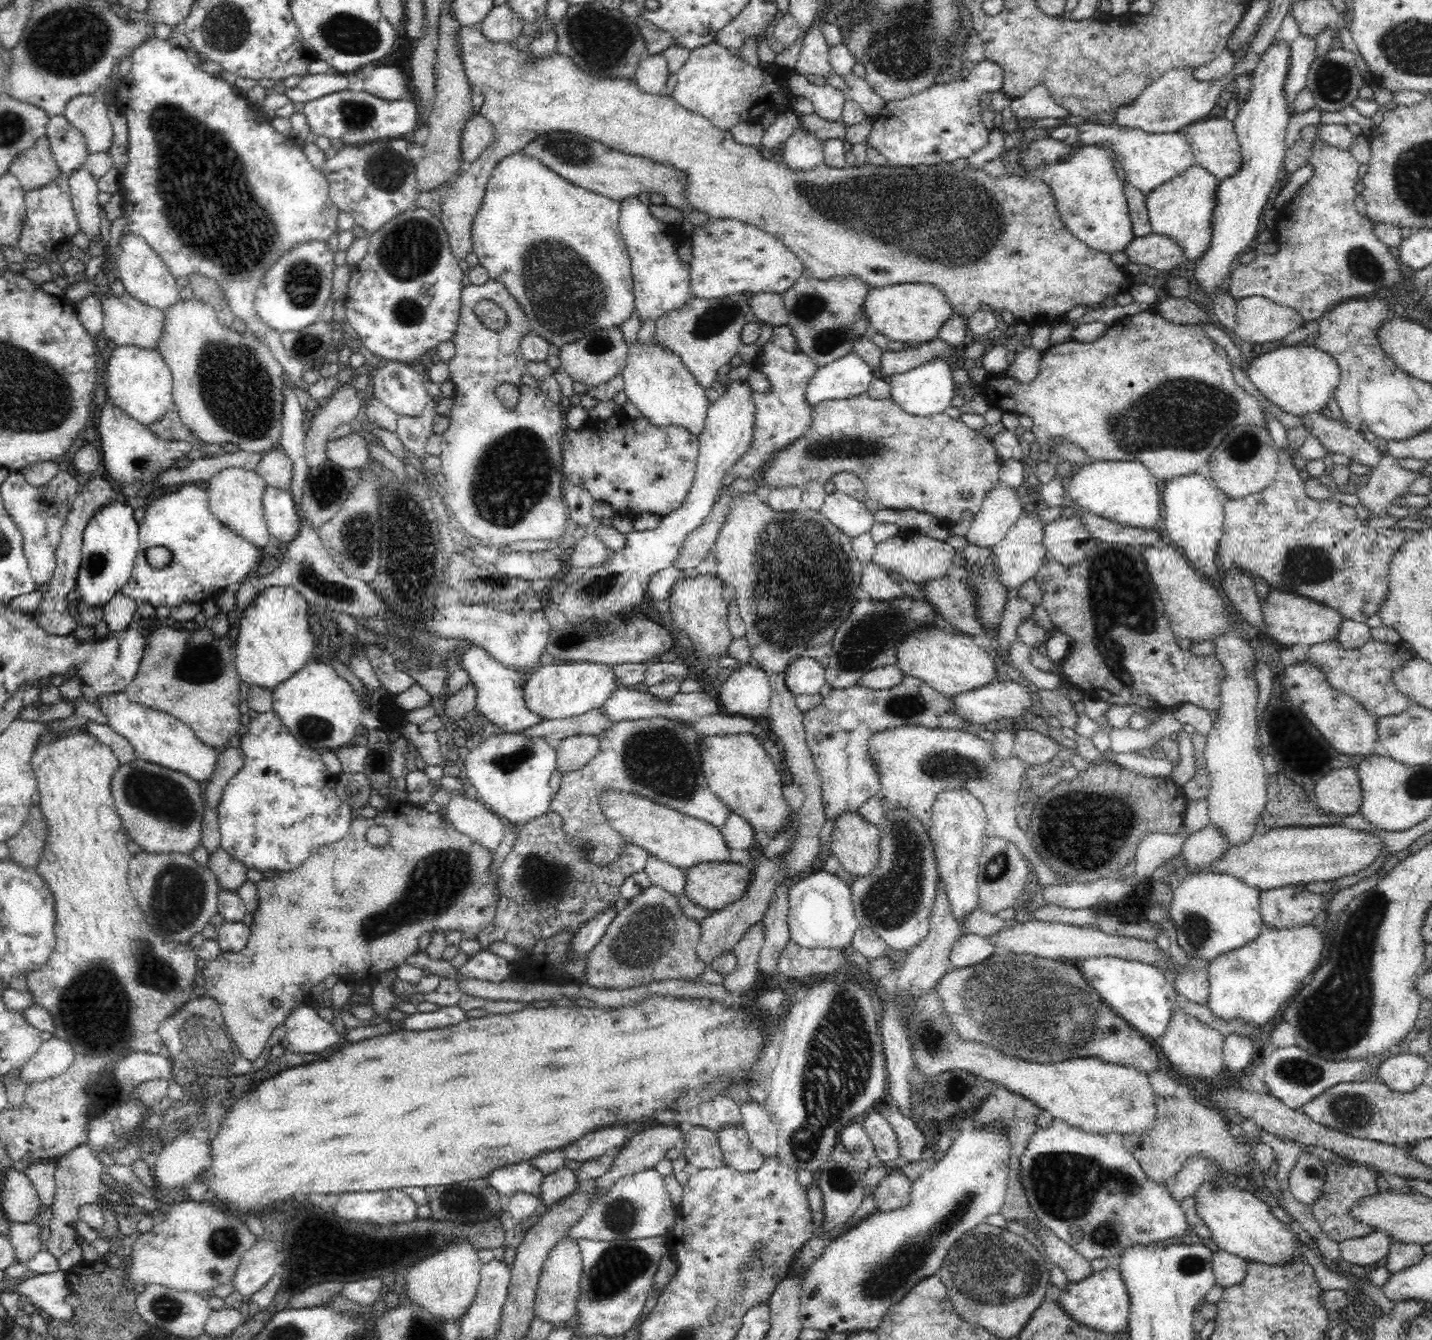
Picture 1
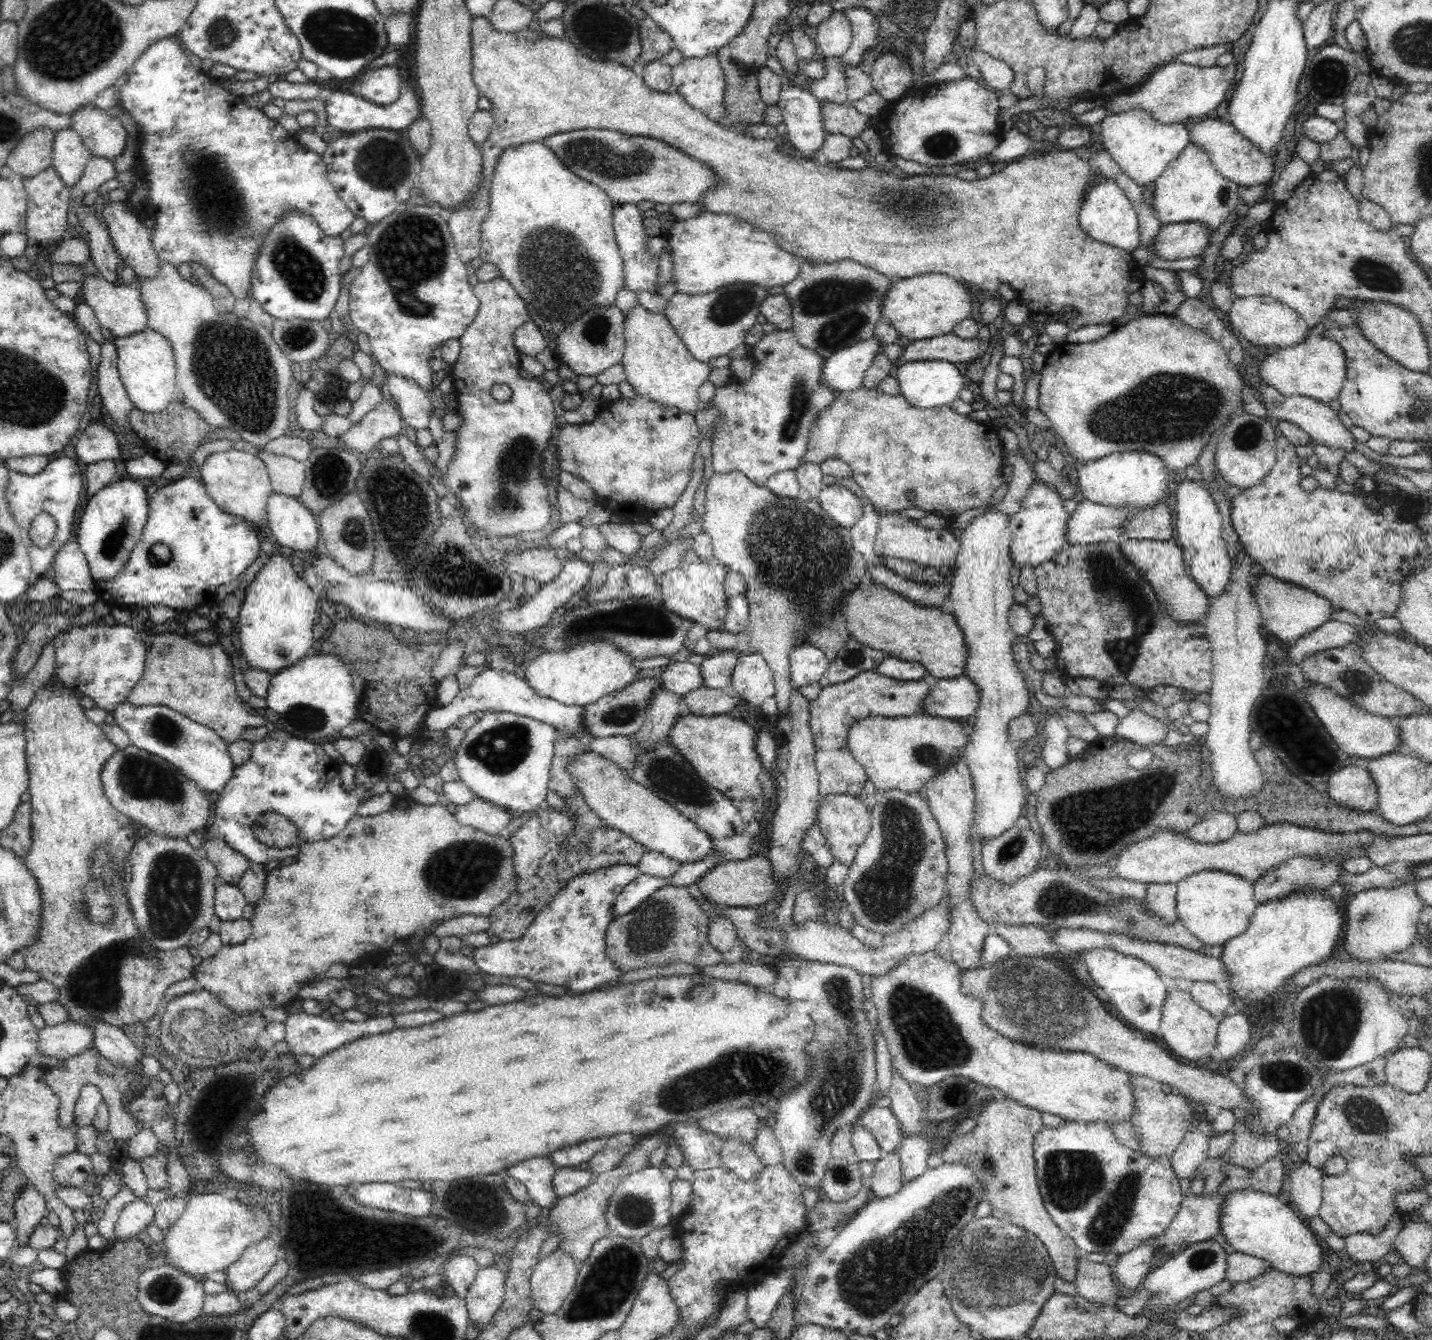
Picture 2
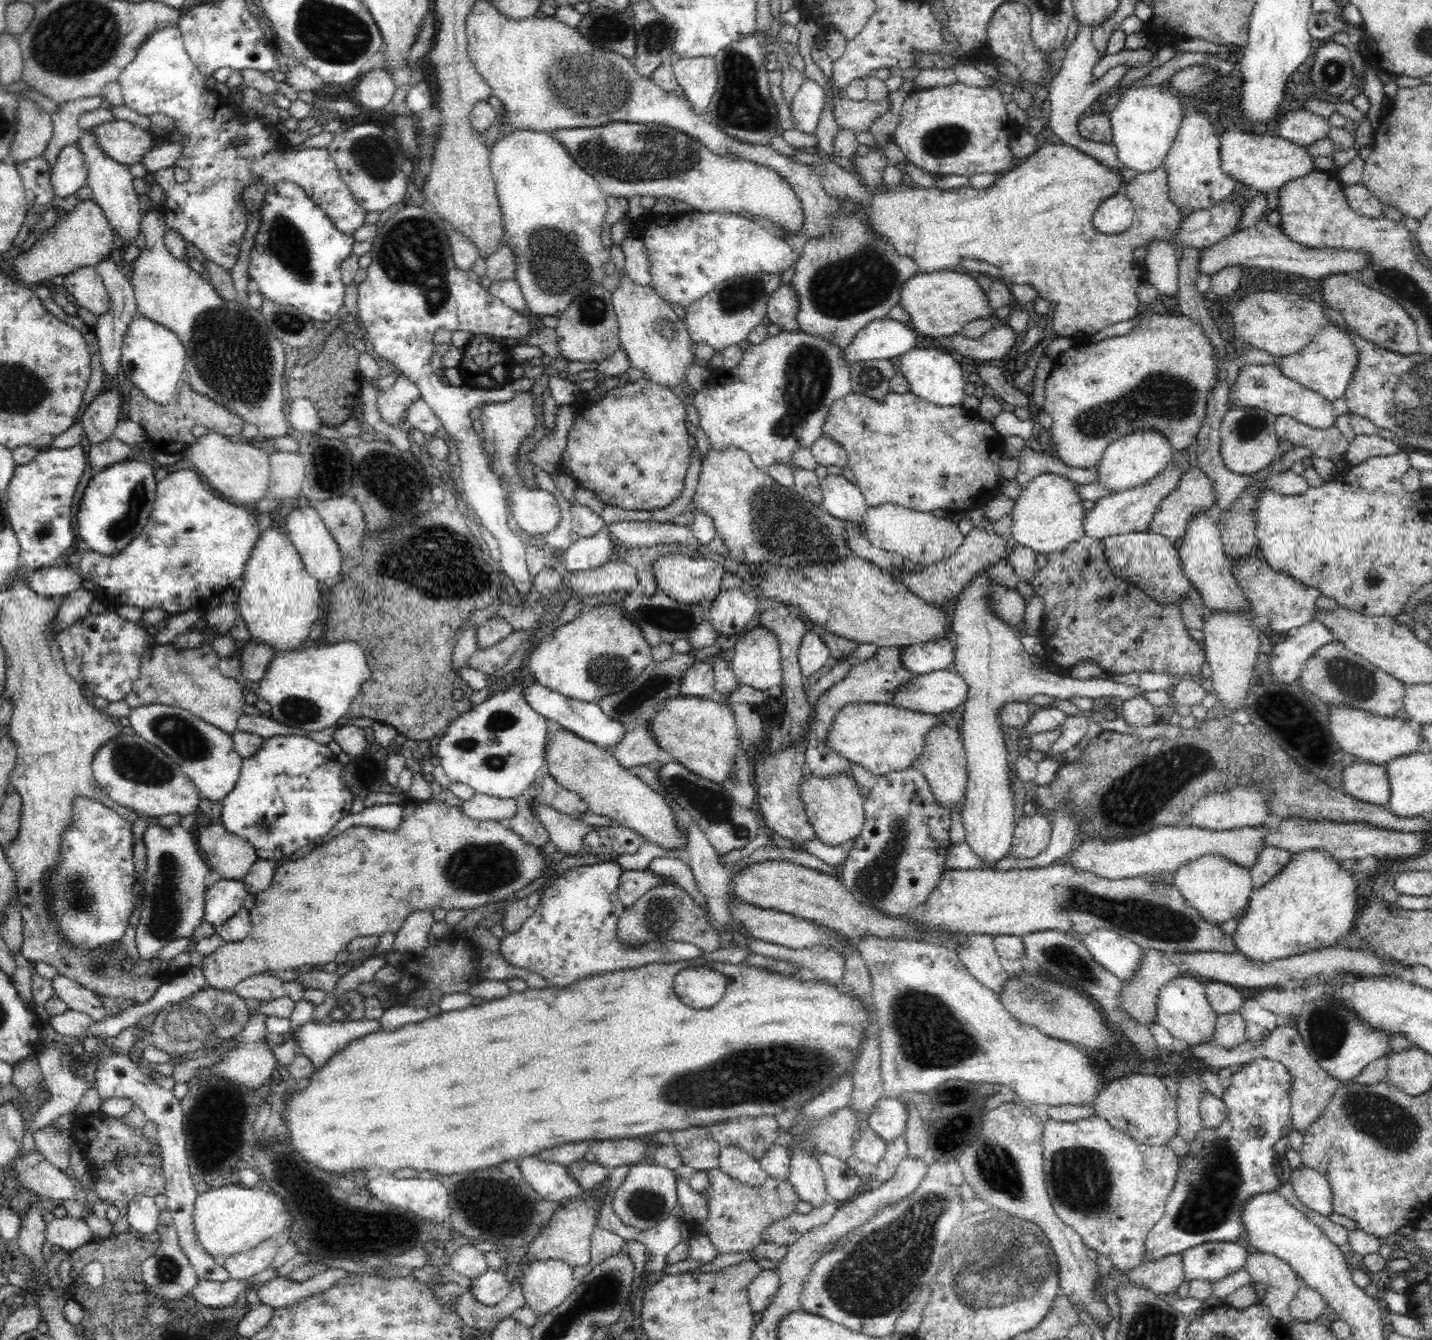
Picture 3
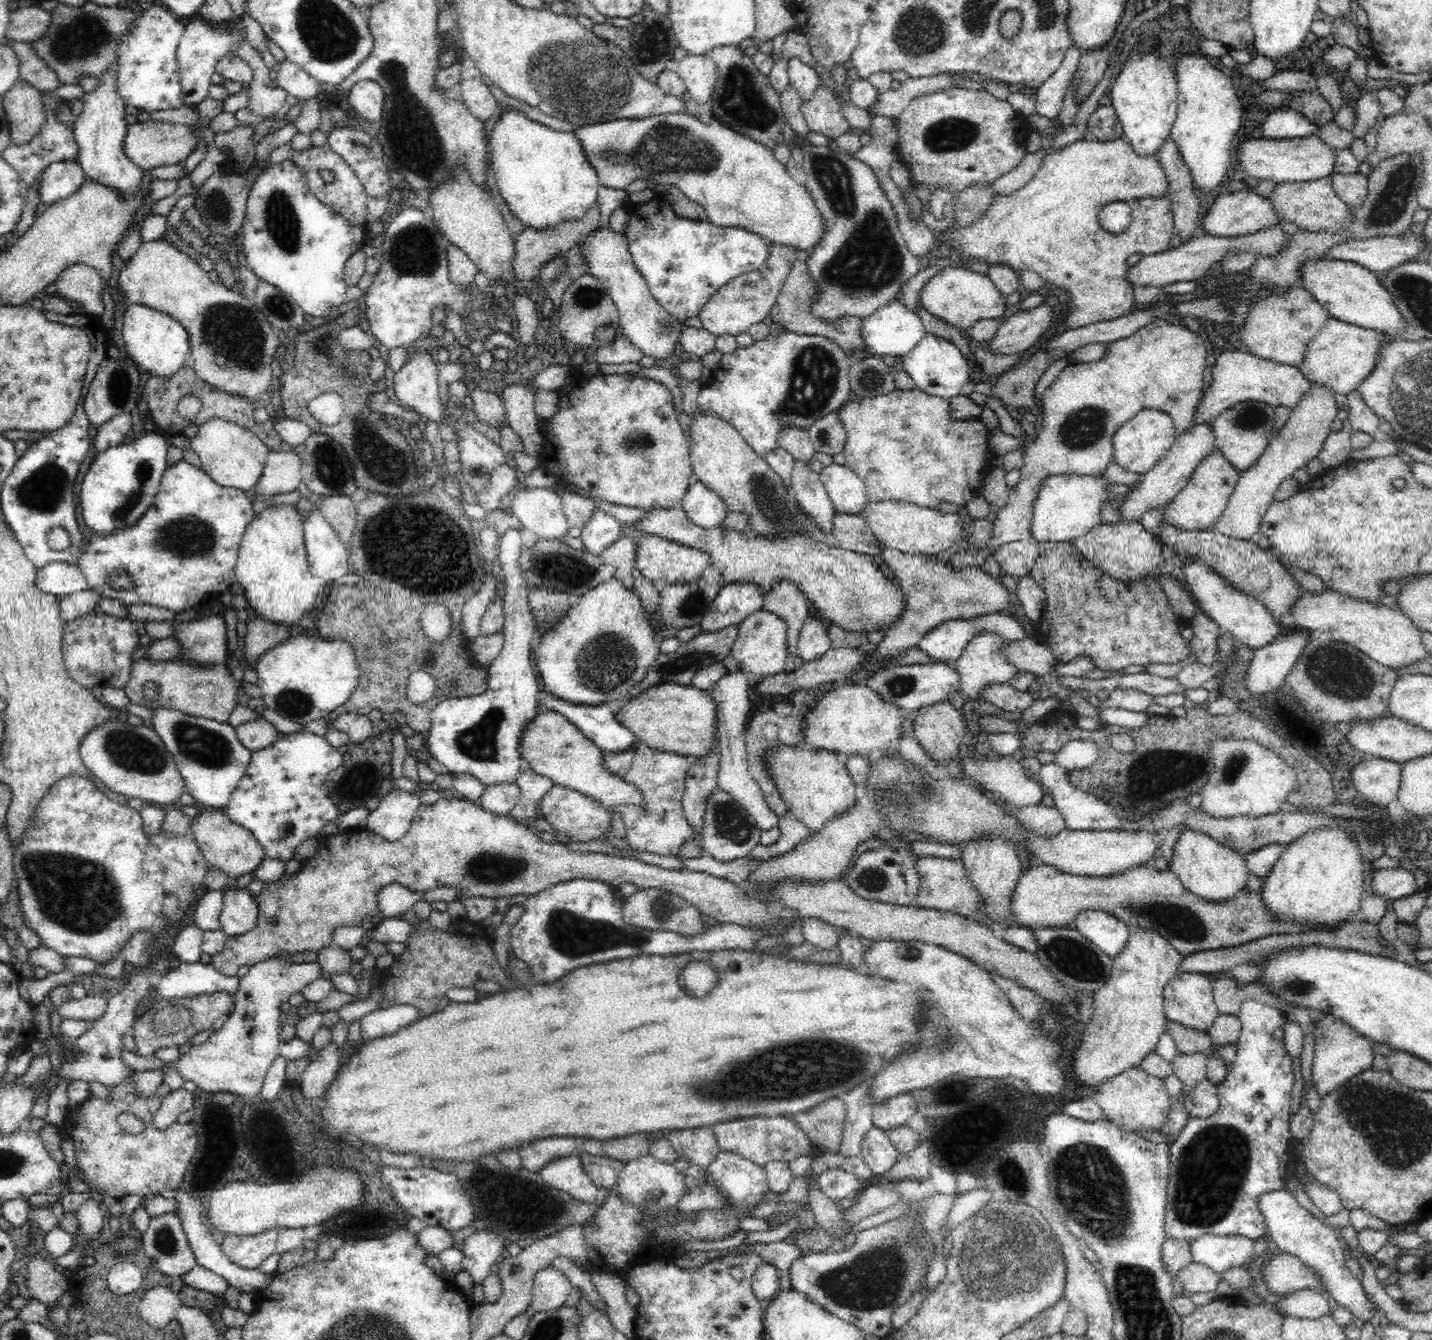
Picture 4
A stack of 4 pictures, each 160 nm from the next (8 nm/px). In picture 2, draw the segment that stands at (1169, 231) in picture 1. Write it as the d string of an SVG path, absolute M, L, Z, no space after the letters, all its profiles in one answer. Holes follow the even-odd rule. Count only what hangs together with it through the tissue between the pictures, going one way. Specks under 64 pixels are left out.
M1188 143L1180 156L1167 167L1168 170L1164 170L1164 174L1154 182L1150 202L1161 225L1200 223L1210 229L1211 235L1232 212L1236 212L1240 200L1239 186L1220 176L1198 145Z

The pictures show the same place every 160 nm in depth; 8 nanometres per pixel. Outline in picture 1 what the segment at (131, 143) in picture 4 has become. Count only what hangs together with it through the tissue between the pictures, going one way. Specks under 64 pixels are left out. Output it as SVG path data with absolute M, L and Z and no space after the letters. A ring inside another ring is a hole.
M92 95L74 96L63 115L85 136L88 154L109 150L112 127L107 116L108 105Z

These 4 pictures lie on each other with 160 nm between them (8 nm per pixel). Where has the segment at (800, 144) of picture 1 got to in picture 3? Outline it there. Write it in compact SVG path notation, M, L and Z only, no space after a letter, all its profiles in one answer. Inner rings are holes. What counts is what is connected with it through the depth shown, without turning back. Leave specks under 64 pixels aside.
M806 79L790 104L794 129L815 135L826 102L826 92L814 80Z

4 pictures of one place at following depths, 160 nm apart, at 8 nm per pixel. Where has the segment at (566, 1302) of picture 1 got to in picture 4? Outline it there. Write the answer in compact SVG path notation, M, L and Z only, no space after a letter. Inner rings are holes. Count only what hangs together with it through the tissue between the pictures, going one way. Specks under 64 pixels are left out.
M554 1265L540 1268L534 1274L531 1306L535 1312L544 1312L564 1305L572 1290L568 1277Z

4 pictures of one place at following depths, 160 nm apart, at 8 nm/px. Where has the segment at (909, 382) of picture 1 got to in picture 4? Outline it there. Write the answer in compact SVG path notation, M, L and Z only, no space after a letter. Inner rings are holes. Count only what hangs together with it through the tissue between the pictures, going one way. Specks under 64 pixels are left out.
M927 334L920 342L908 353L902 357L901 364L898 367L906 371L914 381L916 387L932 396L950 400L954 396L961 394L962 386L974 379L974 369L960 349L946 339Z

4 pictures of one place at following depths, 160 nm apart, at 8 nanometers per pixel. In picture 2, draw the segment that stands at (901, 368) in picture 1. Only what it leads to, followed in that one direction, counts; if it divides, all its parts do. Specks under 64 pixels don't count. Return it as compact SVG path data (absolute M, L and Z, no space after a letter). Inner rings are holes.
M948 333L931 339L910 342L902 350L899 358L892 361L892 364L898 368L908 361L937 360L952 364L966 362L982 356L988 345L988 341L982 344L978 339L964 340L954 333Z

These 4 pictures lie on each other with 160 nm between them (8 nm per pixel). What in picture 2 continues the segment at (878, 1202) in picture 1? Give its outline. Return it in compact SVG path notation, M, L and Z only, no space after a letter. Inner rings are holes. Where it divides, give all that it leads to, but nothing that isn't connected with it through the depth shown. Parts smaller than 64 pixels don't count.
M881 1152L881 1157L875 1163L873 1173L867 1182L871 1187L873 1198L883 1199L894 1196L906 1184L898 1154Z

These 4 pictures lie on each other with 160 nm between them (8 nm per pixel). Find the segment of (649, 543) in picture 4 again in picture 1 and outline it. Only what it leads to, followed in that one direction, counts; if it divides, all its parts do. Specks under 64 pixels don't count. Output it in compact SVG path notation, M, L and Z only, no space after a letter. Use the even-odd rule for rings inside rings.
M692 573L674 584L670 596L669 611L673 626L684 632L692 648L702 651L707 662L717 662L719 657L730 657L730 643L734 640L727 625L727 606L724 604L723 584L717 576L694 576Z

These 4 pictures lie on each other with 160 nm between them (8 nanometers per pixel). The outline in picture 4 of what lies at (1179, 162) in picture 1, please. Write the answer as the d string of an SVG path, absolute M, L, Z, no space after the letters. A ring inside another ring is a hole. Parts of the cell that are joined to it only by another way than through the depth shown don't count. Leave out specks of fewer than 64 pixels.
M1132 52L1132 56L1123 65L1124 68L1119 71L1112 84L1112 90L1109 91L1111 106L1132 151L1142 159L1154 157L1169 138L1176 122L1178 84L1173 62L1155 52Z

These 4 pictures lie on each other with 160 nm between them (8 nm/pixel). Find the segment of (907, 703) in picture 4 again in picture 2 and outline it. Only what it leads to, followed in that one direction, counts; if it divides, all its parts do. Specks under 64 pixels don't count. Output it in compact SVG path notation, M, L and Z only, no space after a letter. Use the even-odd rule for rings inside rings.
M960 675L950 680L934 680L930 687L923 702L928 715L953 720L975 716L980 693L971 678Z

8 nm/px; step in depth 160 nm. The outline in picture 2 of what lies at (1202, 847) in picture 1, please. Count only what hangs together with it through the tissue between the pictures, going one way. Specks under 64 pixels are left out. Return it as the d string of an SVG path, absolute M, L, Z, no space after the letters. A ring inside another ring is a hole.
M1214 811L1192 825L1184 835L1198 844L1216 844L1238 833L1236 816L1224 811Z

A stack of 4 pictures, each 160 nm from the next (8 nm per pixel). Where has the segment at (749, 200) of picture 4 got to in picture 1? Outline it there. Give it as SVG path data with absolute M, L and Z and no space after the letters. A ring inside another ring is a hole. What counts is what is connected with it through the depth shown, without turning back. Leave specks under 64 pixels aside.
M556 131L538 134L519 152L538 159L544 167L550 168L551 172L558 174L567 182L596 194L620 202L628 196L638 197L640 192L658 192L665 196L664 204L680 208L687 214L690 212L682 193L686 187L686 180L677 170L657 166L644 157L612 150L600 141L592 140L577 132Z

